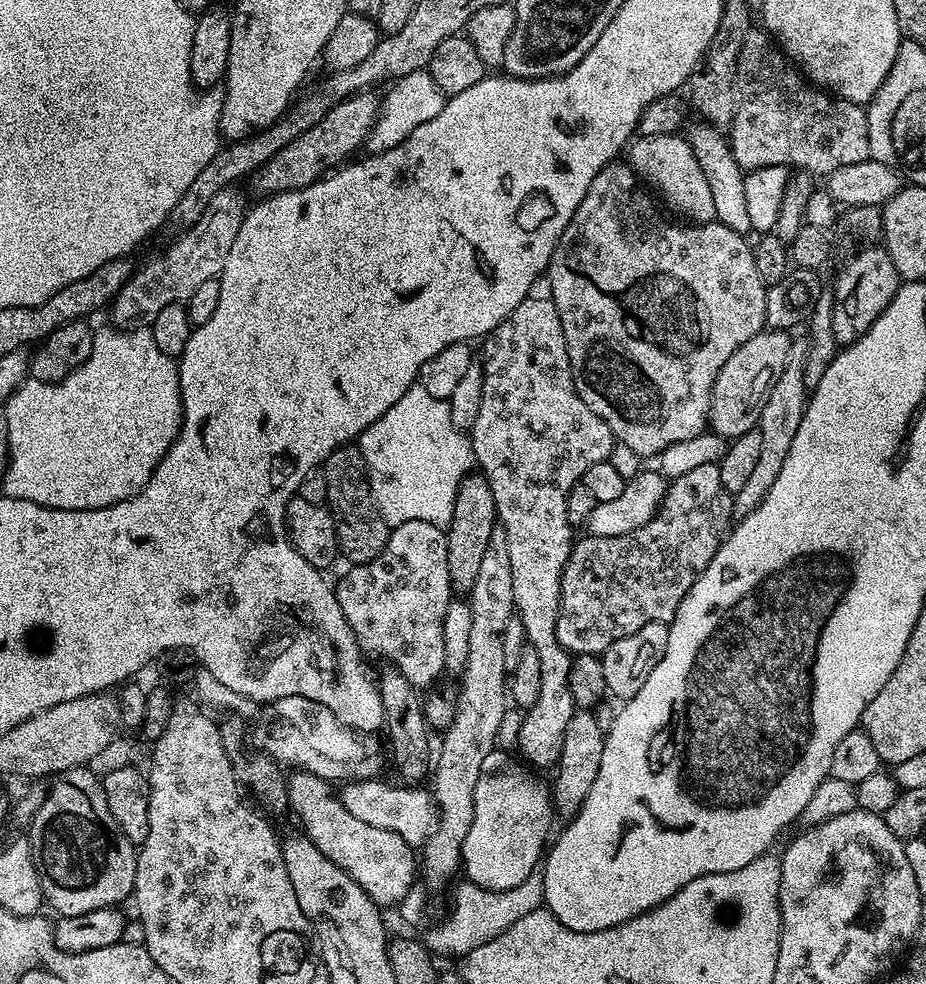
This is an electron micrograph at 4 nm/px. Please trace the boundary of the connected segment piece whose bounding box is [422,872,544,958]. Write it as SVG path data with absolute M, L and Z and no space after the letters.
M533 873L519 886L506 891L488 891L484 887L463 881L454 892L452 908L446 920L440 926L432 927L422 938L430 952L439 955L454 955L463 958L470 950L477 949L483 943L492 941L498 934L508 929L543 905L544 880L539 873Z

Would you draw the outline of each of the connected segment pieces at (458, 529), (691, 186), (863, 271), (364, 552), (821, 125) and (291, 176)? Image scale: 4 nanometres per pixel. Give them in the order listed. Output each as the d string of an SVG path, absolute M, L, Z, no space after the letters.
M480 474L465 476L456 495L452 520L446 525L448 565L450 566L450 582L453 593L471 593L474 582L478 578L482 557L486 554L486 546L490 542L490 534L497 526L494 494L490 494L488 481Z
M683 135L640 136L631 145L631 152L630 163L637 177L645 185L656 184L657 190L682 215L692 219L689 221L712 222L716 220L714 202L710 195L710 182L706 182L706 174L702 174L702 166L698 166L698 158L694 158L694 150Z
M872 246L861 247L864 248L861 252L854 253L853 256L841 266L840 274L836 280L836 288L834 287L834 338L836 339L837 345L840 346L847 346L854 343L858 338L862 338L862 334L866 334L870 330L870 326L874 326L878 314L882 314L882 310L886 310L886 306L890 306L894 294L900 289L902 283L898 270L890 258L888 249L883 246L877 246L877 248L868 247Z
M341 446L335 448L329 456L324 459L322 475L326 478L326 494L328 495L326 507L332 513L336 523L336 541L340 547L339 555L349 561L349 565L355 566L370 562L378 556L386 546L390 526L382 518L378 506L372 497L372 491L368 485L368 471L364 469L364 456L359 447Z
M753 31L742 42L738 70L739 79L748 80L748 93L736 105L730 143L741 168L787 164L796 170L827 174L869 159L867 111L809 83L767 31Z
M372 90L356 92L350 98L338 102L317 124L282 146L282 150L278 150L270 162L263 164L254 173L250 180L253 190L260 192L261 197L266 197L305 188L337 166L343 165L349 158L355 157L359 153L356 151L365 147L376 115L380 112L381 97L376 94Z

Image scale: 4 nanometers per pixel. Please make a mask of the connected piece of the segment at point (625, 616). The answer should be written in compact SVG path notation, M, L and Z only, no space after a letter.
M719 463L698 466L695 470L689 470L686 474L682 474L677 480L671 481L665 487L660 509L656 511L654 518L650 518L650 522L646 522L646 526L638 526L638 530L630 530L630 534L622 534L621 536L593 536L588 534L585 535L585 540L577 539L573 543L572 553L566 562L566 570L562 574L560 609L558 610L558 622L556 623L556 637L562 647L567 649L570 654L603 654L609 646L614 642L618 642L618 638L626 638L626 634L634 634L634 630L642 630L642 626L646 626L650 622L671 622L676 616L682 598L686 598L686 594L692 589L696 579L706 570L706 566L710 566L714 554L720 548L721 540L729 531L734 520L733 499L733 493L728 492L726 486L722 486Z

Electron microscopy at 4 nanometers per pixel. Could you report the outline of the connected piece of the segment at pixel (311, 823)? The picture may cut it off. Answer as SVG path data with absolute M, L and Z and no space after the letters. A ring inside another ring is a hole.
M293 771L287 777L288 807L300 816L303 835L346 872L377 906L403 905L409 899L412 883L418 880L418 856L410 845L390 830L378 830L354 818L341 803L333 785L314 773ZM293 775L293 776L291 776ZM333 788L333 792L332 792Z

